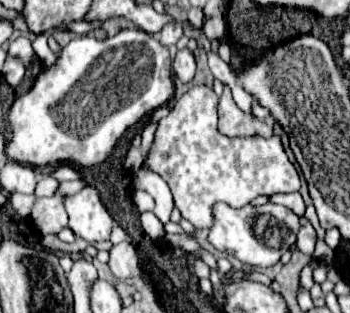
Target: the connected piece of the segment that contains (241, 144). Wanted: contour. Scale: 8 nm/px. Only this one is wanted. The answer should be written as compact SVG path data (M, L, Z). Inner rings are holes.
M192 86L170 114L158 122L154 140L144 168L160 174L174 196L174 204L182 218L194 228L210 228L210 208L216 202L226 202L232 208L242 208L256 196L276 192L298 192L300 176L290 164L278 138L228 138L218 131L219 97L206 86Z

